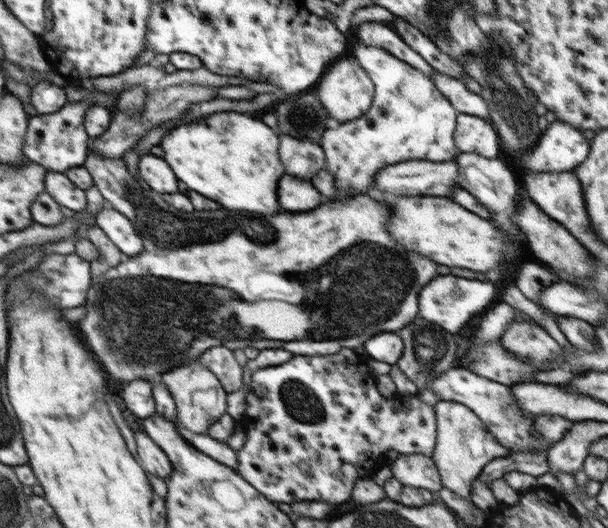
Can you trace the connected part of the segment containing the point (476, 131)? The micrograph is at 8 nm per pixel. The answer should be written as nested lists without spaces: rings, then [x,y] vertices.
[[[458,113],[456,121],[453,140],[460,152],[477,153],[489,159],[501,155],[503,149],[499,145],[500,139],[488,120]]]

